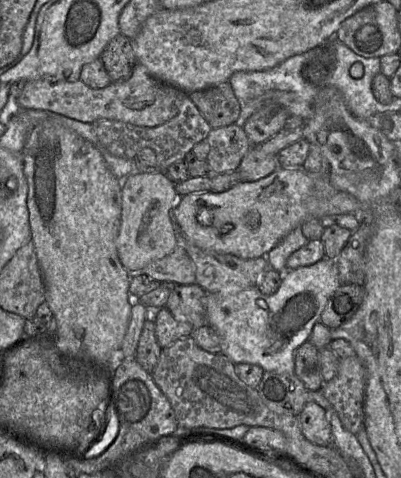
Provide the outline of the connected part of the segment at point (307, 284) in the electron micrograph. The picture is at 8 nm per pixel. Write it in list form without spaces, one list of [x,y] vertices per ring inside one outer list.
[[[323,259],[313,265],[288,270],[283,275],[279,289],[272,295],[264,295],[258,286],[243,288],[235,292],[206,294],[208,324],[214,328],[221,340],[221,353],[234,364],[250,363],[259,365],[264,371],[277,374],[294,374],[294,353],[311,336],[314,325],[330,296],[340,286],[339,274],[332,259]]]

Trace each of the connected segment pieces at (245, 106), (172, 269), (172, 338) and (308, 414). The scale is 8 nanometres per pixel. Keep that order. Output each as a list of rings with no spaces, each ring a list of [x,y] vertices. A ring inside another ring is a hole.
[[[311,49],[307,52],[291,56],[268,70],[234,72],[228,81],[240,106],[240,114],[235,123],[243,127],[253,113],[263,105],[270,103],[283,106],[288,111],[289,116],[299,116],[305,120],[308,119],[313,112],[317,90],[319,87],[324,86],[311,84],[303,77],[303,68],[316,55],[317,49]]]
[[[181,244],[172,254],[151,262],[137,273],[144,273],[160,282],[178,285],[196,282],[196,266]]]
[[[167,307],[152,312],[155,322],[155,335],[161,348],[172,345],[175,341],[190,336],[193,327],[190,323],[177,320]]]
[[[309,400],[297,417],[301,432],[309,442],[320,446],[332,446],[332,428],[324,408]]]

